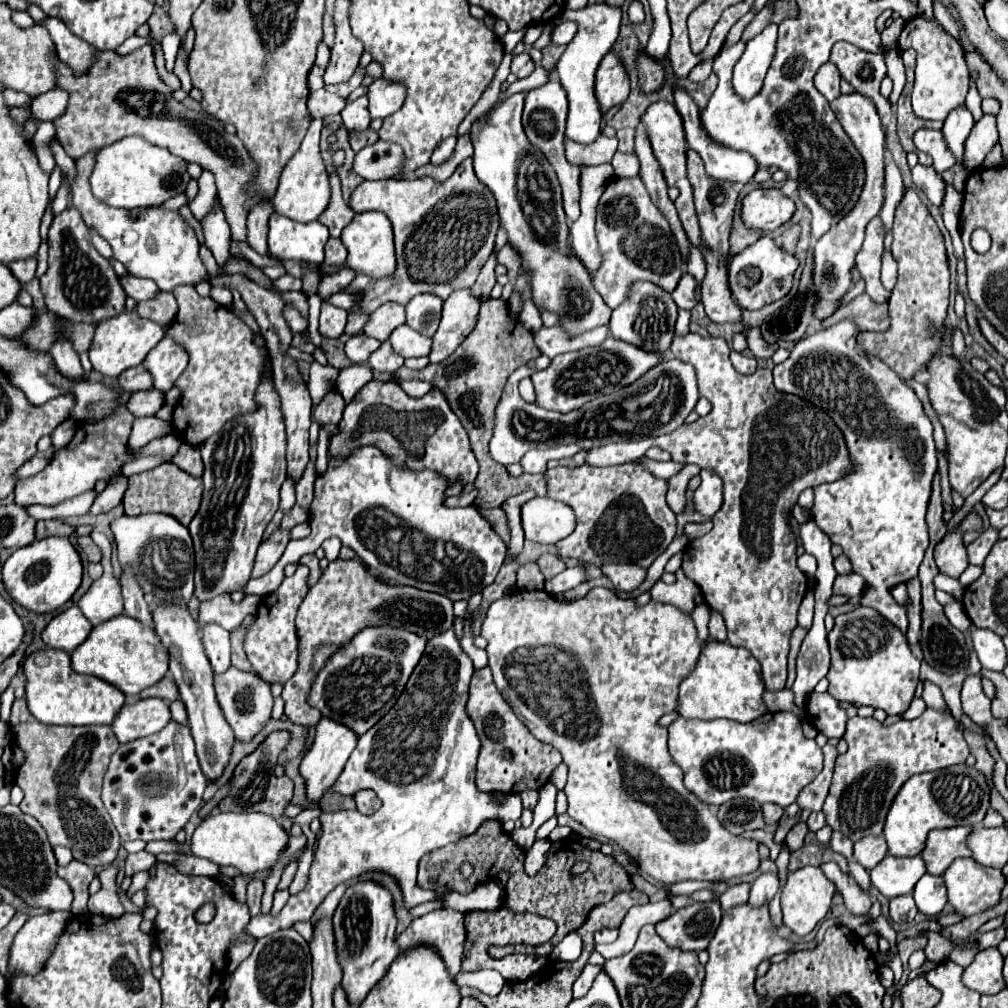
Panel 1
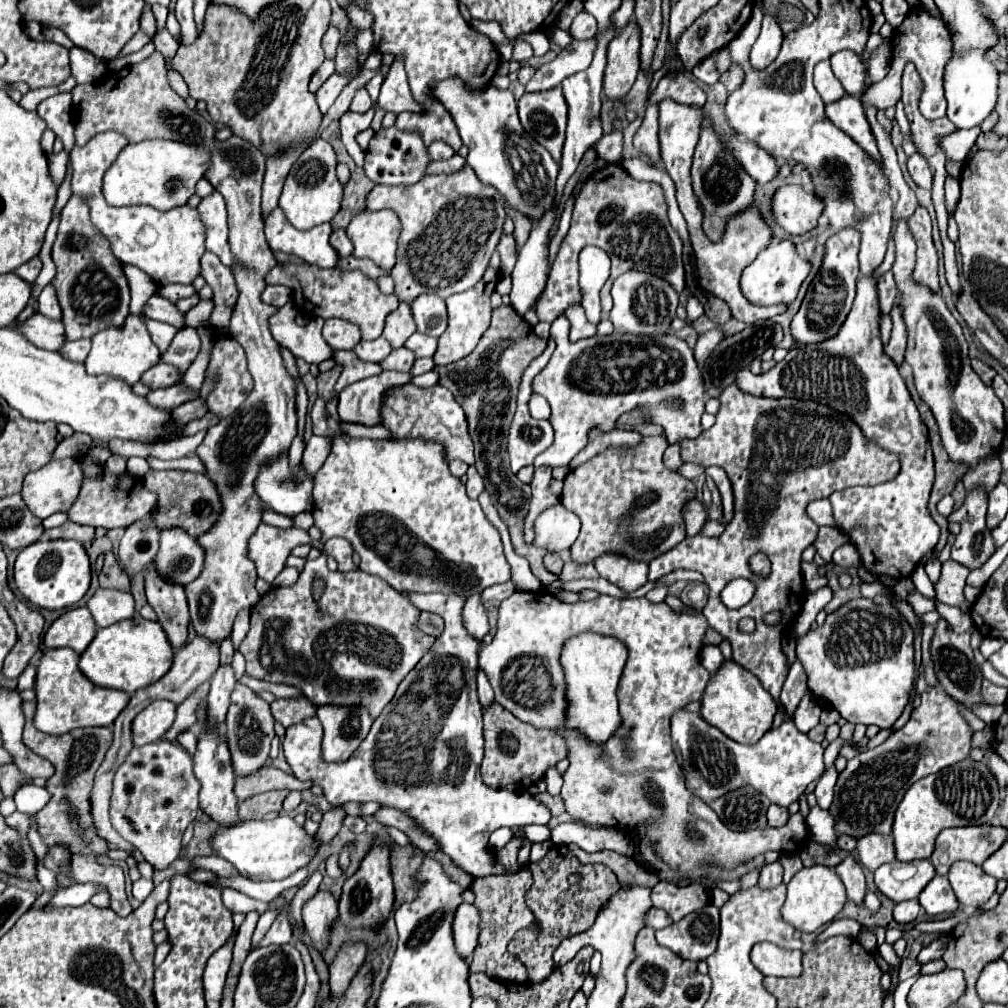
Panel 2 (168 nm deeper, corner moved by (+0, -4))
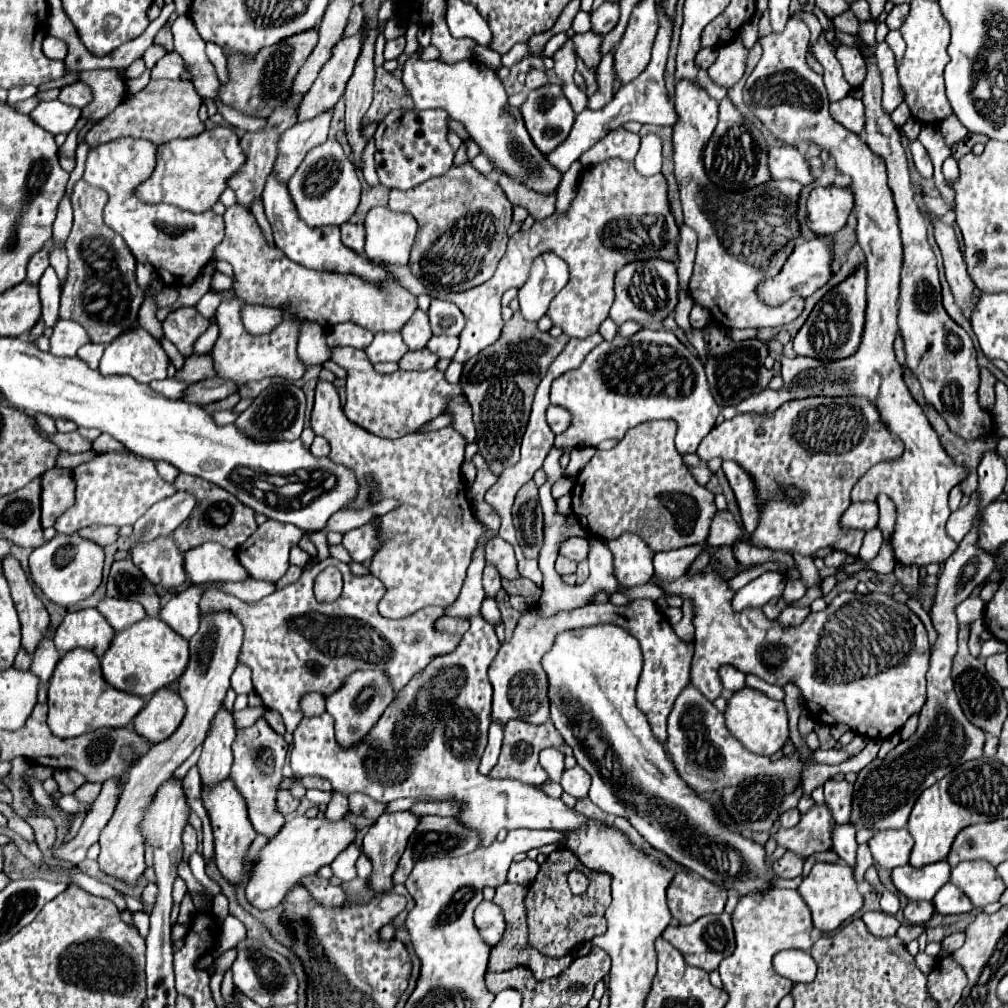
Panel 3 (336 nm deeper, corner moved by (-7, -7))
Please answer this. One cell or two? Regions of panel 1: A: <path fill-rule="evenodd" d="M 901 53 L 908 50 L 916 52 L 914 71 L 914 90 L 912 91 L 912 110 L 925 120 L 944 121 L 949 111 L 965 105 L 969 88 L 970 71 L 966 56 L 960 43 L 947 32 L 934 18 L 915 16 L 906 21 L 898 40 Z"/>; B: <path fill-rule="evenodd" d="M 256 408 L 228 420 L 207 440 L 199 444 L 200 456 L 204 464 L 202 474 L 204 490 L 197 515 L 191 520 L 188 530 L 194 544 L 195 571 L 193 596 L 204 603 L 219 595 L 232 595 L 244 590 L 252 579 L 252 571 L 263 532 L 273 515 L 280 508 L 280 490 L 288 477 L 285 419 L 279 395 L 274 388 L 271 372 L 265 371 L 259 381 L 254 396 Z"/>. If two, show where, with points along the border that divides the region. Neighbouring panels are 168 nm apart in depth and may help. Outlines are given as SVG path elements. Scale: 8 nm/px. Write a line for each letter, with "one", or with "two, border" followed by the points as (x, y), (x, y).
A: one
B: one

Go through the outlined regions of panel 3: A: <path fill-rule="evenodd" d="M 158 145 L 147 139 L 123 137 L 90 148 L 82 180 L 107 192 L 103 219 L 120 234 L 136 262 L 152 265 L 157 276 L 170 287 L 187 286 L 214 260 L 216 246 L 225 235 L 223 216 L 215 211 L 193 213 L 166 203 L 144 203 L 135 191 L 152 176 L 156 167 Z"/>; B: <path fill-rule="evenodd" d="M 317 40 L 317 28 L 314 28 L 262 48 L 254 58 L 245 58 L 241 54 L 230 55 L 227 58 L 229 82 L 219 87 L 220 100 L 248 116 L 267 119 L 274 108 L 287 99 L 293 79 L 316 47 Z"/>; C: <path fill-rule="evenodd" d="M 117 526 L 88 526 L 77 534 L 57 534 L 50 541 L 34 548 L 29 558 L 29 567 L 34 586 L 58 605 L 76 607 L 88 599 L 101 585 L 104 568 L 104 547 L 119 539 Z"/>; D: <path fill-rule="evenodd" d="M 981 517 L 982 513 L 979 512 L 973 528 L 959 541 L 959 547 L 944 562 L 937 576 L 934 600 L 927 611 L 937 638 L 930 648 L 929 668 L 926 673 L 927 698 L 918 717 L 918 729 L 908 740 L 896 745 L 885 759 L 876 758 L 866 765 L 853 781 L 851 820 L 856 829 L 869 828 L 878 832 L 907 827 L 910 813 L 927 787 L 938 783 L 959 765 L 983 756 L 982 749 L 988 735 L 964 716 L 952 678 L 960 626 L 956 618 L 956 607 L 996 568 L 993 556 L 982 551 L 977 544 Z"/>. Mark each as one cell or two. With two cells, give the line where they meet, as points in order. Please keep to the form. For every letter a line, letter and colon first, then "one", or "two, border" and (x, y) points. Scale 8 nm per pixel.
A: one
B: one
C: two, border (77, 534), (90, 538), (103, 548)
D: one

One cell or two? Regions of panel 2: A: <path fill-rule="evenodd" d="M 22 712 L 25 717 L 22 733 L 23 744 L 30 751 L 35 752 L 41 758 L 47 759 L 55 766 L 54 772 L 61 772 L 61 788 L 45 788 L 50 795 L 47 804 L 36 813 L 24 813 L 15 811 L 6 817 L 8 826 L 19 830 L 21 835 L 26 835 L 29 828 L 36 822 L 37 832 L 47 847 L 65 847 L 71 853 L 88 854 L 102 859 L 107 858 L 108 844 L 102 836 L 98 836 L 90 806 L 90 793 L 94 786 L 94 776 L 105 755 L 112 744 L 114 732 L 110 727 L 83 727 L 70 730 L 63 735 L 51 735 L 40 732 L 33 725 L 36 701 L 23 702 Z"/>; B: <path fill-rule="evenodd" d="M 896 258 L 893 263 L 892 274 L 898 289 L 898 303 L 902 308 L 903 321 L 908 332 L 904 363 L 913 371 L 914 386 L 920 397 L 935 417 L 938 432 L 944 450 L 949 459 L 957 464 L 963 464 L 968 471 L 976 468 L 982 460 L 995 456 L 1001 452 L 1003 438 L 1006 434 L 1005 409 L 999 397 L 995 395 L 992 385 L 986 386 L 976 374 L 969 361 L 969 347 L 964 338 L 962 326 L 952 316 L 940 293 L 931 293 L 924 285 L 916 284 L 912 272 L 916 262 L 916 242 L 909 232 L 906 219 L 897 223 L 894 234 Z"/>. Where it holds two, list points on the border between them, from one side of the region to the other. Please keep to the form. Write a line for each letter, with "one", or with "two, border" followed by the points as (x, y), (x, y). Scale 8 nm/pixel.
A: one
B: one

